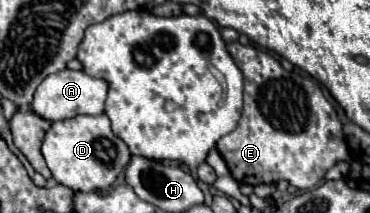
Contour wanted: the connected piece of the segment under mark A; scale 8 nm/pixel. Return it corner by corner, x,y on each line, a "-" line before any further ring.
64,69
64,71
58,71
54,75
48,75
38,85
38,89
34,93
32,109
34,109
34,113
38,113
40,117
44,117
48,121
60,121
60,119
68,119
68,117
74,117
80,113
100,115
100,113
104,113
106,93
108,93
108,83
104,79
90,77
84,71

